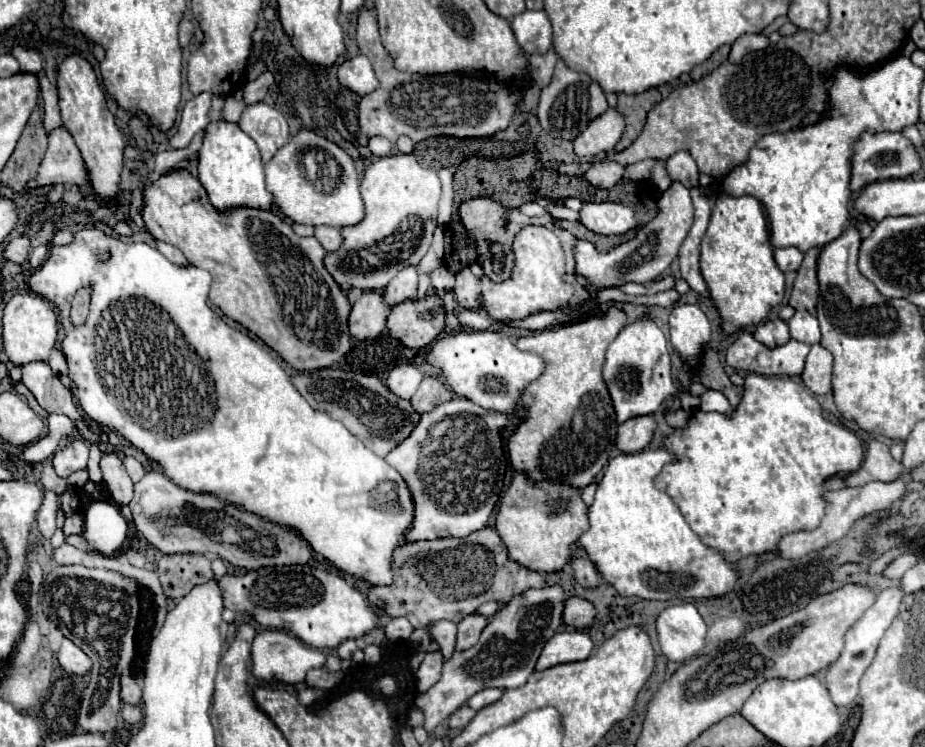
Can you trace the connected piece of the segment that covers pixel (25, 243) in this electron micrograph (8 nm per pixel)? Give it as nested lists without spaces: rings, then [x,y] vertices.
[[[23,236],[23,238],[13,240],[3,250],[3,256],[5,256],[5,260],[11,260],[11,262],[25,262],[29,258],[29,250],[31,250],[31,238]]]

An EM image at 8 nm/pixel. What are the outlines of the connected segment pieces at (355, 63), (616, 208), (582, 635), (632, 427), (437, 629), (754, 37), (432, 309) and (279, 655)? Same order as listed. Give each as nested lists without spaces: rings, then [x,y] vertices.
[[[359,54],[351,60],[345,60],[339,66],[337,76],[339,76],[341,86],[347,86],[349,90],[353,90],[361,96],[379,88],[379,78],[373,70],[373,64],[363,54]]]
[[[583,202],[579,222],[591,232],[623,234],[635,226],[635,214],[619,202]]]
[[[561,630],[557,632],[551,640],[547,640],[539,662],[537,670],[545,670],[563,662],[579,662],[585,660],[593,650],[593,640],[587,634],[587,630]]]
[[[639,416],[639,418],[631,418],[627,422],[623,422],[617,430],[617,448],[625,454],[633,454],[633,452],[641,452],[645,450],[655,434],[655,420],[653,416]]]
[[[439,620],[435,624],[429,624],[427,626],[431,638],[441,646],[441,652],[445,658],[450,658],[453,654],[453,648],[455,648],[455,638],[457,638],[457,626],[455,622],[449,622],[449,620]]]
[[[743,34],[731,46],[729,62],[739,62],[747,52],[751,52],[751,50],[763,50],[767,46],[769,46],[769,38],[765,34]]]
[[[431,294],[421,300],[405,300],[397,306],[393,306],[393,310],[387,318],[387,326],[389,326],[391,336],[401,340],[407,348],[425,348],[425,346],[433,344],[433,340],[437,340],[437,336],[445,330],[443,300],[437,294]]]
[[[259,630],[255,640],[253,640],[251,660],[253,660],[251,672],[253,672],[255,678],[297,684],[297,682],[305,680],[307,670],[321,666],[325,662],[325,656],[319,650],[301,644],[299,638],[295,638],[293,634],[289,634],[285,630]]]

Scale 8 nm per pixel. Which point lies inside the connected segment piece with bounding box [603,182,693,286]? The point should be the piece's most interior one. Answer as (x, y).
(646, 257)

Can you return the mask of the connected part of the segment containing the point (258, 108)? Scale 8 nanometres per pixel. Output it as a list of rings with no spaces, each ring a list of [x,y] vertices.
[[[263,102],[247,106],[243,110],[239,128],[249,134],[259,146],[263,164],[267,164],[277,154],[277,150],[291,140],[289,124],[283,114]]]

